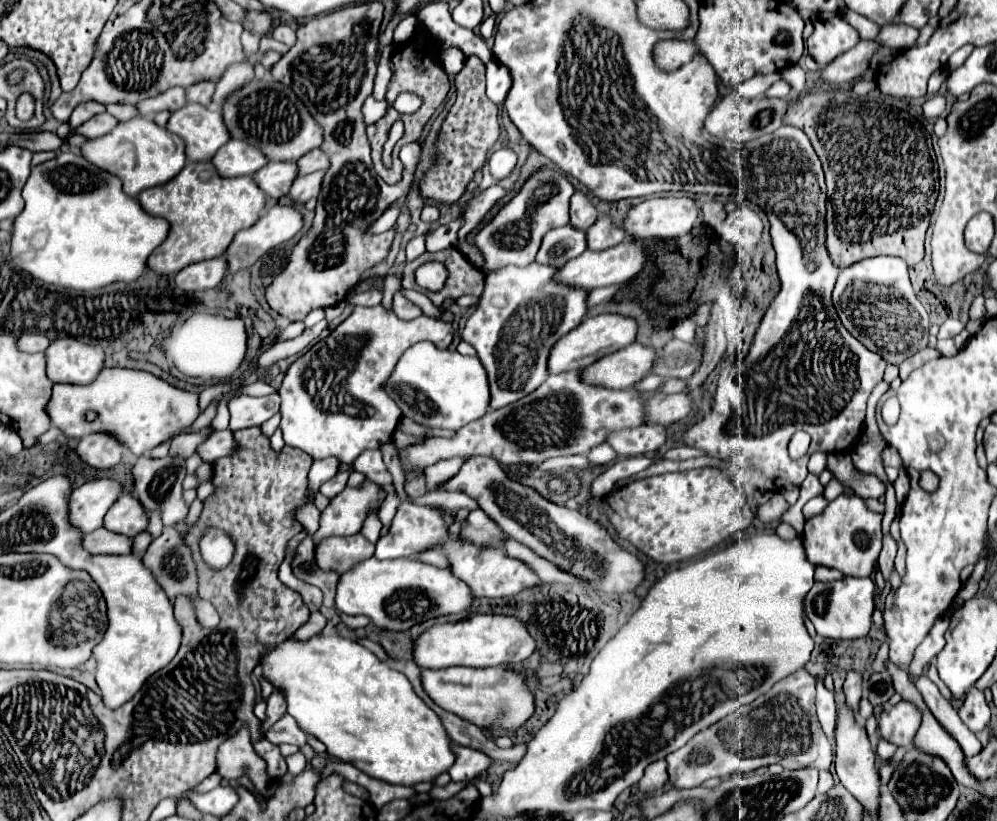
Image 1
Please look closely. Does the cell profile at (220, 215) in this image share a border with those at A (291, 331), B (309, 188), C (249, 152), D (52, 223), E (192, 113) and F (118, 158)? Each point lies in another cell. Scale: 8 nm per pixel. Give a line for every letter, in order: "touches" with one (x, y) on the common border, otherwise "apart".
A: apart
B: apart
C: touches (227, 177)
D: touches (160, 217)
E: touches (199, 161)
F: touches (163, 183)

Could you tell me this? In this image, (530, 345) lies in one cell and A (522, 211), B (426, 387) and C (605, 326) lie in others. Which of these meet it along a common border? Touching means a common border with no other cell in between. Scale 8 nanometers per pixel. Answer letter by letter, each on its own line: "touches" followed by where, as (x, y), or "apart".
A: touches (509, 265)
B: touches (487, 378)
C: touches (561, 339)

